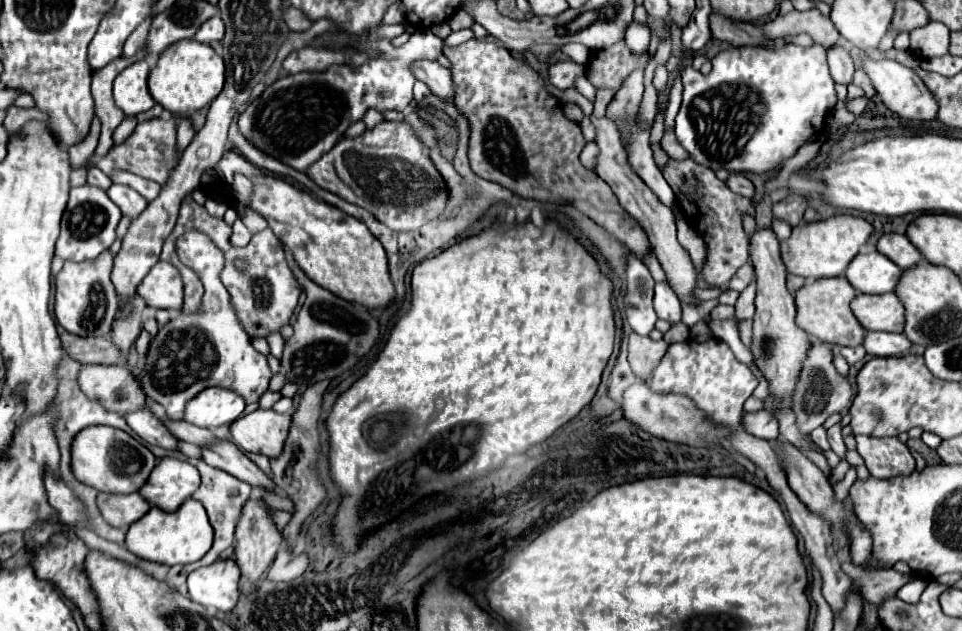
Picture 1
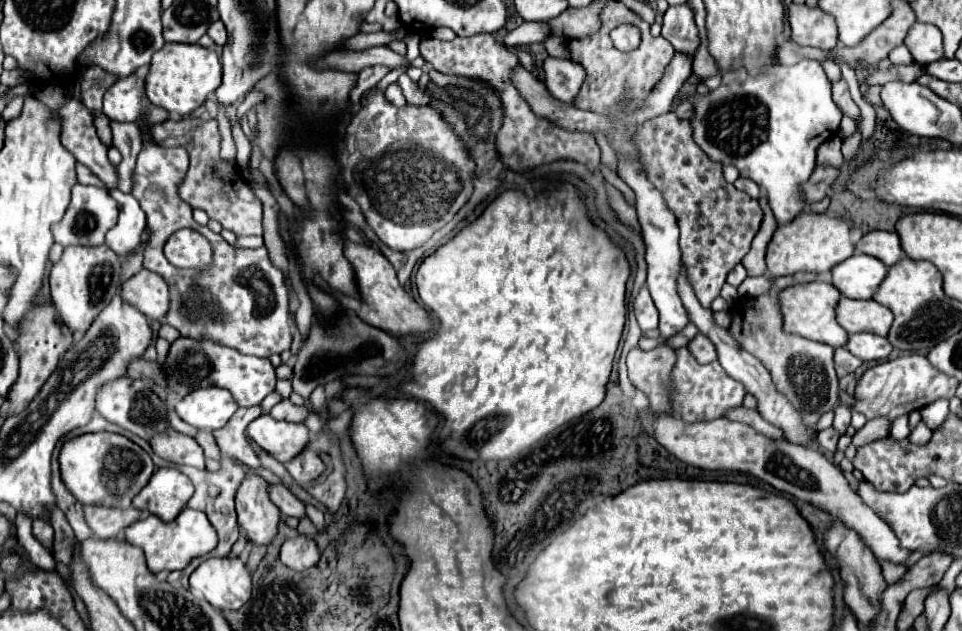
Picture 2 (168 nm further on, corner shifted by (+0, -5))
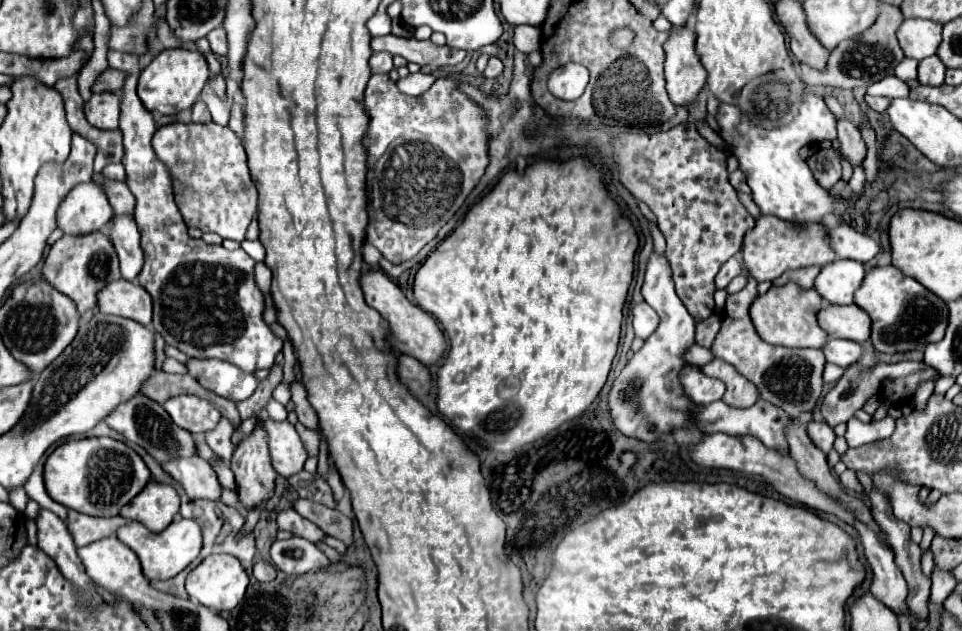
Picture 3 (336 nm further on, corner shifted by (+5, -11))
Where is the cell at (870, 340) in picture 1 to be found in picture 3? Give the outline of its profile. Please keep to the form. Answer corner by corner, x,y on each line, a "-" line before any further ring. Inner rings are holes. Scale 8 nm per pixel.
828,339
826,345
822,347
824,357
828,363
848,367
852,361
860,359
862,345
854,341
844,341
844,339

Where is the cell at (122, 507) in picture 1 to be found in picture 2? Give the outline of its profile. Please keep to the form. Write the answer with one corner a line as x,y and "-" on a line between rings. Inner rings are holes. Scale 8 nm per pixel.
85,505
85,521
93,529
97,539
111,539
119,537
131,523
143,517
143,511
135,507
97,507
97,505

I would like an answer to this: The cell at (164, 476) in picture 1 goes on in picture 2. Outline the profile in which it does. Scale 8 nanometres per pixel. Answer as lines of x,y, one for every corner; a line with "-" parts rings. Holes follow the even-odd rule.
167,467
157,469
143,491
133,499
133,507
153,513
163,521
173,521
193,497
193,483
181,471

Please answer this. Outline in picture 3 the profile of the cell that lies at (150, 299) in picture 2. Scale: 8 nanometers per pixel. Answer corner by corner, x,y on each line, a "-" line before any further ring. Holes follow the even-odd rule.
118,279
108,283
96,293
96,301
100,313
128,317
142,325
150,325
152,321
152,299
134,281

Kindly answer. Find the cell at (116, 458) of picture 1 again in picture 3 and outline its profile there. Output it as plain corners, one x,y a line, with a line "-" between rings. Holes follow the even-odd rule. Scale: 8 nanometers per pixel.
108,437
66,441
56,447
44,463
44,485
48,495
68,509
94,517
118,515
150,479
150,469
142,457
122,441

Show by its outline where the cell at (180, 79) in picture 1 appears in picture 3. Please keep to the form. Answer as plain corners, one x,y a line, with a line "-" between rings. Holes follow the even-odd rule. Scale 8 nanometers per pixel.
164,49
152,59
148,67
142,69
138,77
138,97
148,111
158,111
162,115
176,115
182,109
190,109
196,103
208,77
210,77
208,63
200,51

